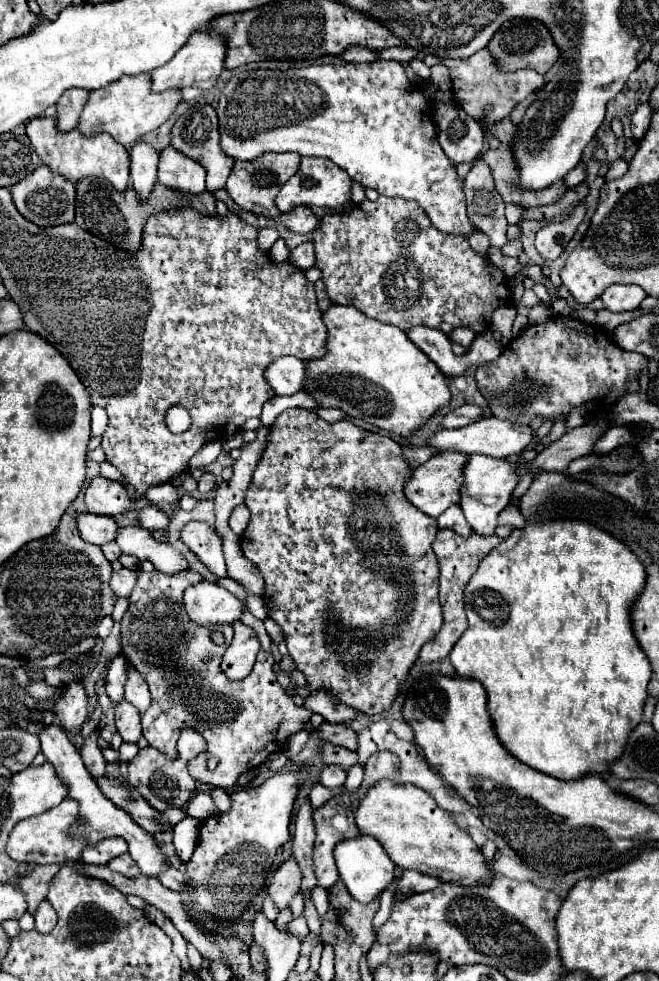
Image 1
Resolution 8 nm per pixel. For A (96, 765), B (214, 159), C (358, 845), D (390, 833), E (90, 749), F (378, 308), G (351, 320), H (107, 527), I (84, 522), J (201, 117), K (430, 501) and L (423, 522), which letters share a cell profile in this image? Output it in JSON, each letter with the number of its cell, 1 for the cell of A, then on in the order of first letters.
{"A":1,"B":2,"C":3,"D":4,"E":1,"F":5,"G":6,"H":7,"I":7,"J":2,"K":8,"L":9}

